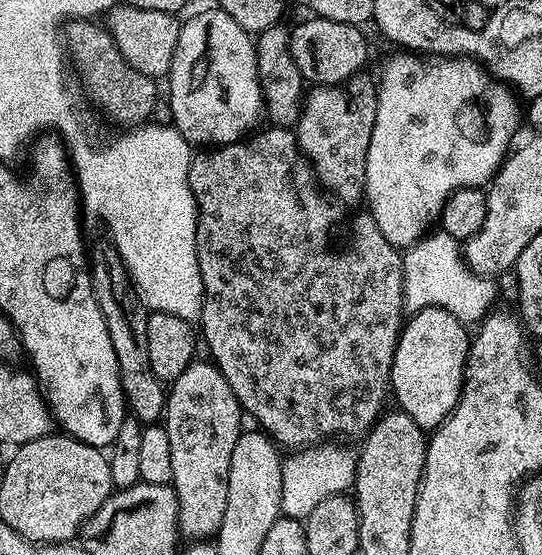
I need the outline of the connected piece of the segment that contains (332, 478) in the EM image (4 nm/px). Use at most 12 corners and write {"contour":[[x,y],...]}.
{"contour":[[327,442],[284,457],[281,510],[294,520],[348,493],[358,453]]}

